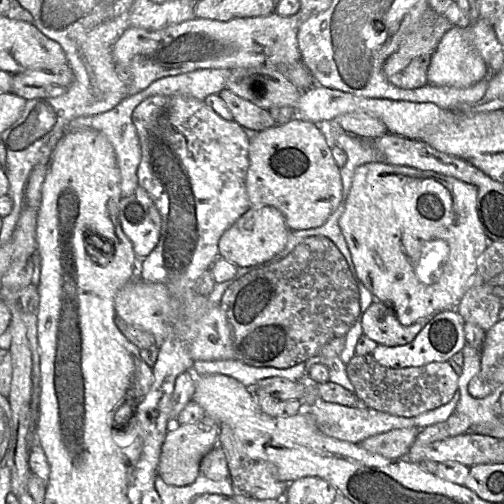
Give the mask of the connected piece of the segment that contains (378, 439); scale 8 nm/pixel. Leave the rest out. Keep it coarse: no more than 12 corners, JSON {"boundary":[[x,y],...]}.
{"boundary":[[395,429],[359,444],[386,458],[403,458],[421,429]]}

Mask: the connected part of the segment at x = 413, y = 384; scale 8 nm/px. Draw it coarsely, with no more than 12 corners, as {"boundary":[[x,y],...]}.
{"boundary":[[371,355],[346,364],[354,392],[317,384],[326,402],[414,417],[448,403],[448,361],[394,369]]}

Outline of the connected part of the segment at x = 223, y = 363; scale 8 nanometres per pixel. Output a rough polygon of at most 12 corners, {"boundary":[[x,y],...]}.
{"boundary":[[236,359],[194,360],[199,375],[222,374],[245,386],[271,377],[297,381],[305,363],[289,368]]}

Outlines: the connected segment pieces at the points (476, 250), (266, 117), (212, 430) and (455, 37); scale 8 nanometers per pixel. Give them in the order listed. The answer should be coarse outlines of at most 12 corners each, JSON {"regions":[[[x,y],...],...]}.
{"regions":[[[359,166],[339,220],[403,326],[456,310],[488,245],[477,188]],[[224,89],[234,121],[261,132],[277,125],[270,110]],[[209,418],[174,425],[162,445],[158,475],[187,486],[202,457],[219,443]],[[449,29],[428,84],[468,88],[489,66],[468,30]]]}

